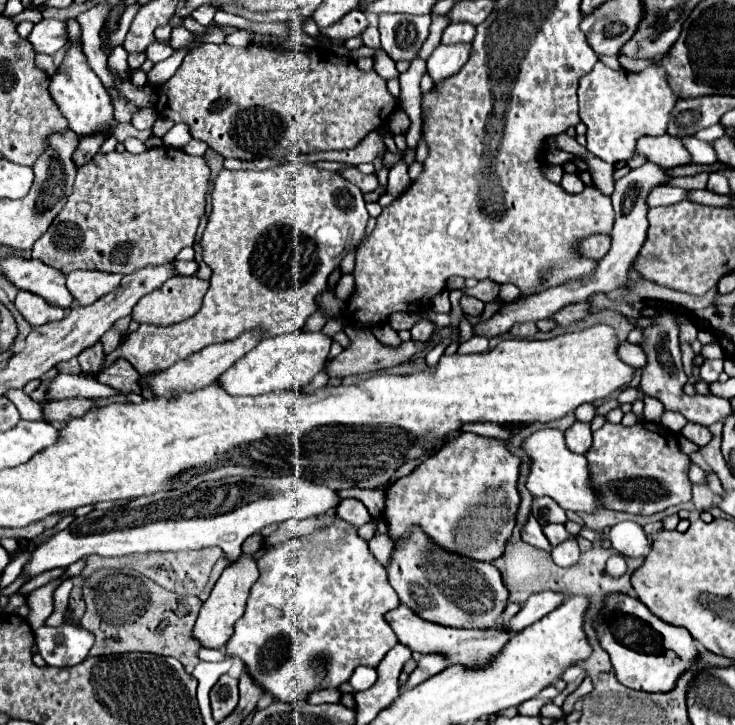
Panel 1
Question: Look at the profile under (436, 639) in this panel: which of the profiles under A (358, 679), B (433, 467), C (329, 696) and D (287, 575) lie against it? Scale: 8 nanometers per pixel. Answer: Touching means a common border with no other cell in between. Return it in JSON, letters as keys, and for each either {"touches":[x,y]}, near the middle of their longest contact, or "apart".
{"A":"apart","B":"apart","C":"apart","D":{"touches":[390,625]}}

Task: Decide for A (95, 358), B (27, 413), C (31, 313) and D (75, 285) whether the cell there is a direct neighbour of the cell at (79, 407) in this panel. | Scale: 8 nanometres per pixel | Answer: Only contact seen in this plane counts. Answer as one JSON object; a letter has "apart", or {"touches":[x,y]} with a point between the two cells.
{"A":"apart","B":{"touches":[43,412]},"C":"apart","D":"apart"}

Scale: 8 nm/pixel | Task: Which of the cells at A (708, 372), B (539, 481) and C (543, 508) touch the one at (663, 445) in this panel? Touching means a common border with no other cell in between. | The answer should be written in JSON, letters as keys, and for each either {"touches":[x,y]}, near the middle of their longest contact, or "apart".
{"A":"apart","B":{"touches":[591,481]},"C":"apart"}

